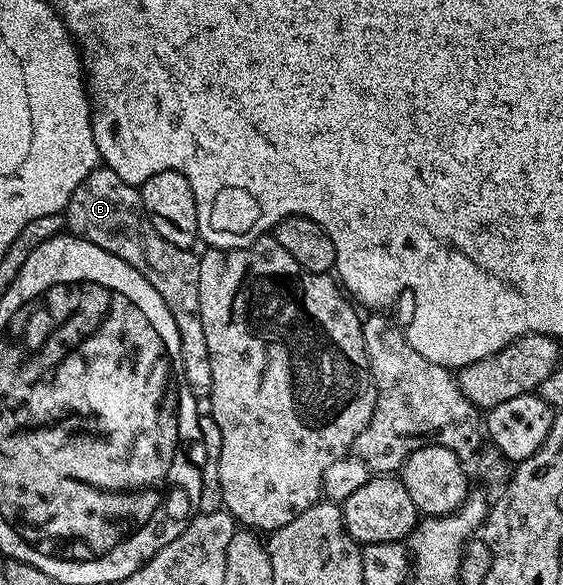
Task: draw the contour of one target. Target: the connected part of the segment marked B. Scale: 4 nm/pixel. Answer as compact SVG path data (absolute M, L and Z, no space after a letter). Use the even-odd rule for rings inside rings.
M103 165L87 175L83 183L74 189L66 208L66 227L79 239L122 257L126 265L134 265L158 294L166 301L166 309L178 325L178 337L182 349L182 369L184 382L193 395L208 397L212 394L212 374L210 373L210 353L206 349L206 333L202 330L202 313L198 305L198 269L200 261L195 250L175 247L154 229L146 209L142 205L139 187L131 187L118 173Z

